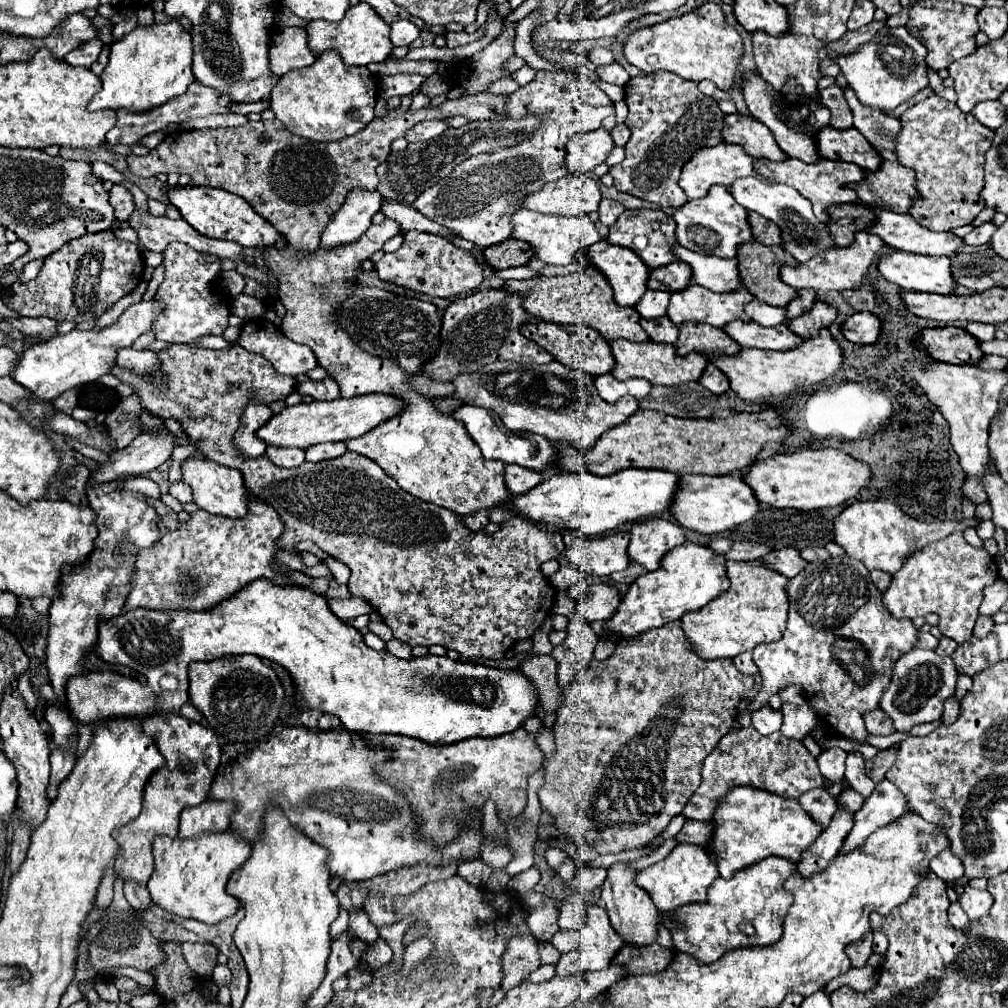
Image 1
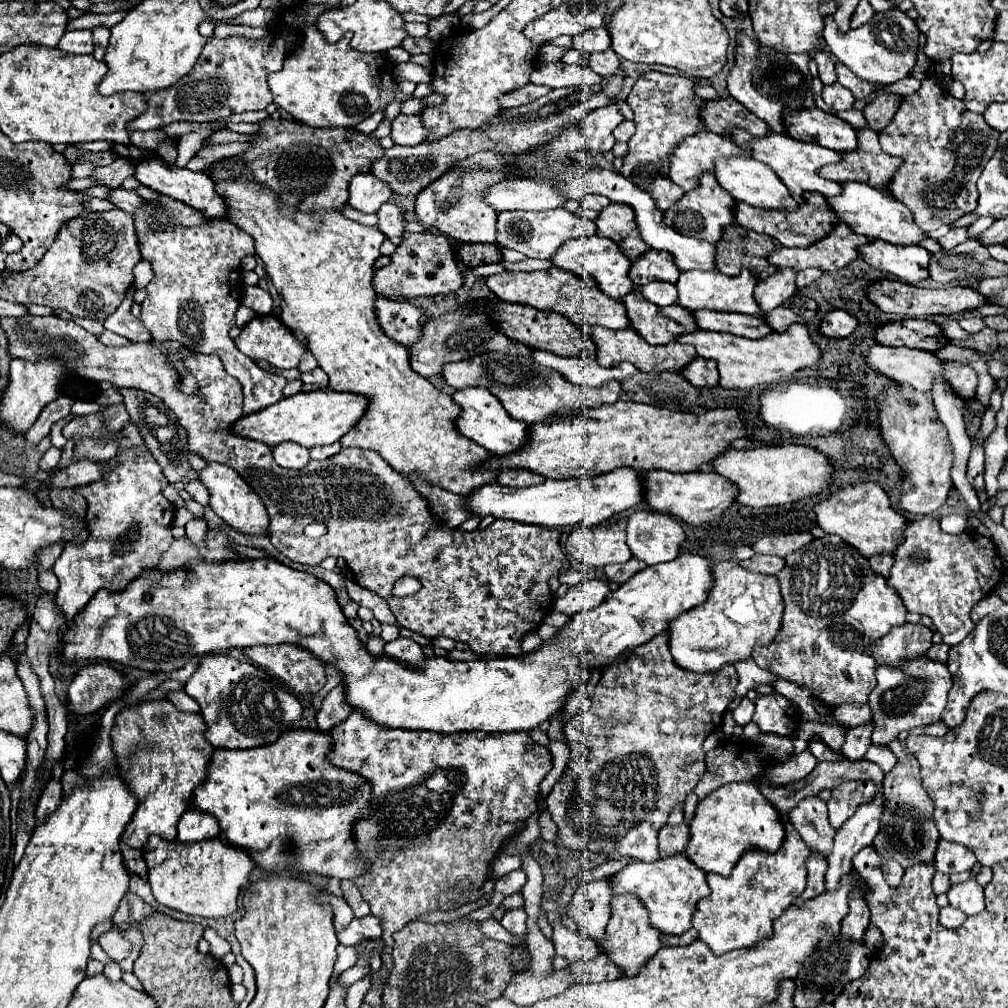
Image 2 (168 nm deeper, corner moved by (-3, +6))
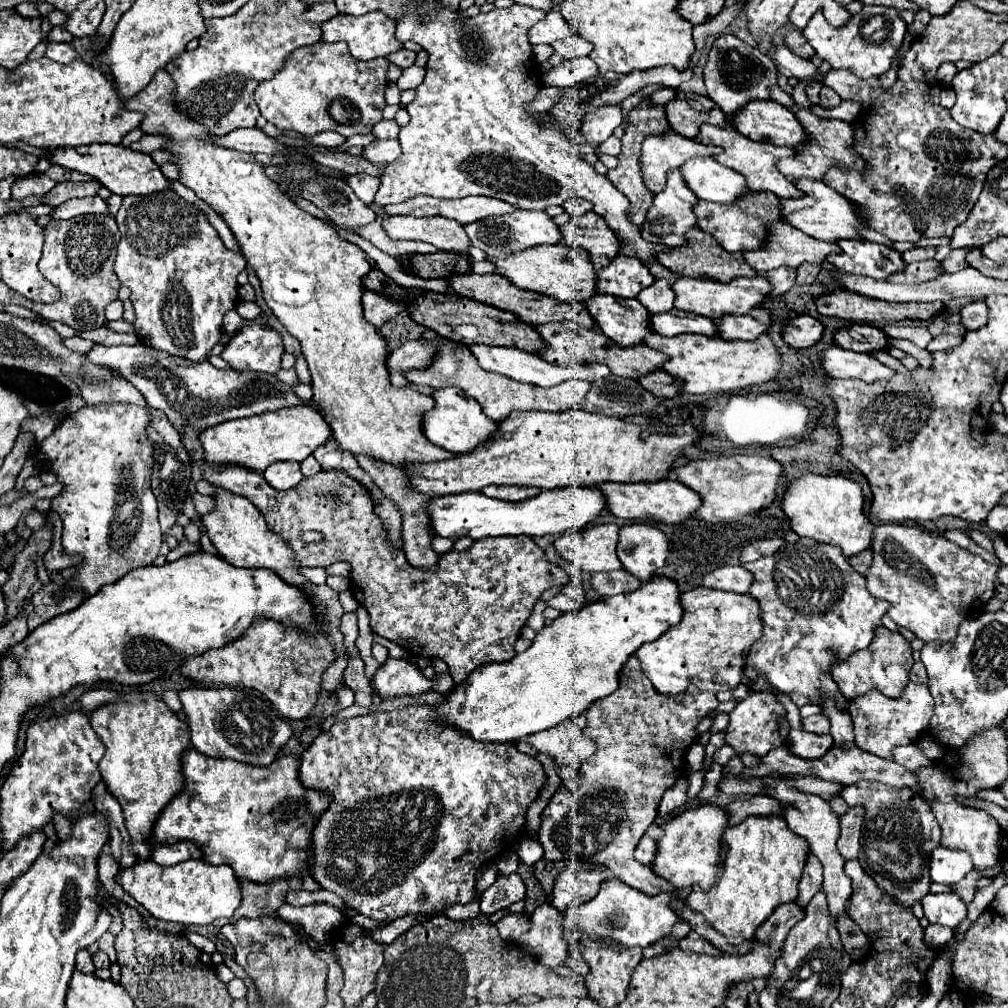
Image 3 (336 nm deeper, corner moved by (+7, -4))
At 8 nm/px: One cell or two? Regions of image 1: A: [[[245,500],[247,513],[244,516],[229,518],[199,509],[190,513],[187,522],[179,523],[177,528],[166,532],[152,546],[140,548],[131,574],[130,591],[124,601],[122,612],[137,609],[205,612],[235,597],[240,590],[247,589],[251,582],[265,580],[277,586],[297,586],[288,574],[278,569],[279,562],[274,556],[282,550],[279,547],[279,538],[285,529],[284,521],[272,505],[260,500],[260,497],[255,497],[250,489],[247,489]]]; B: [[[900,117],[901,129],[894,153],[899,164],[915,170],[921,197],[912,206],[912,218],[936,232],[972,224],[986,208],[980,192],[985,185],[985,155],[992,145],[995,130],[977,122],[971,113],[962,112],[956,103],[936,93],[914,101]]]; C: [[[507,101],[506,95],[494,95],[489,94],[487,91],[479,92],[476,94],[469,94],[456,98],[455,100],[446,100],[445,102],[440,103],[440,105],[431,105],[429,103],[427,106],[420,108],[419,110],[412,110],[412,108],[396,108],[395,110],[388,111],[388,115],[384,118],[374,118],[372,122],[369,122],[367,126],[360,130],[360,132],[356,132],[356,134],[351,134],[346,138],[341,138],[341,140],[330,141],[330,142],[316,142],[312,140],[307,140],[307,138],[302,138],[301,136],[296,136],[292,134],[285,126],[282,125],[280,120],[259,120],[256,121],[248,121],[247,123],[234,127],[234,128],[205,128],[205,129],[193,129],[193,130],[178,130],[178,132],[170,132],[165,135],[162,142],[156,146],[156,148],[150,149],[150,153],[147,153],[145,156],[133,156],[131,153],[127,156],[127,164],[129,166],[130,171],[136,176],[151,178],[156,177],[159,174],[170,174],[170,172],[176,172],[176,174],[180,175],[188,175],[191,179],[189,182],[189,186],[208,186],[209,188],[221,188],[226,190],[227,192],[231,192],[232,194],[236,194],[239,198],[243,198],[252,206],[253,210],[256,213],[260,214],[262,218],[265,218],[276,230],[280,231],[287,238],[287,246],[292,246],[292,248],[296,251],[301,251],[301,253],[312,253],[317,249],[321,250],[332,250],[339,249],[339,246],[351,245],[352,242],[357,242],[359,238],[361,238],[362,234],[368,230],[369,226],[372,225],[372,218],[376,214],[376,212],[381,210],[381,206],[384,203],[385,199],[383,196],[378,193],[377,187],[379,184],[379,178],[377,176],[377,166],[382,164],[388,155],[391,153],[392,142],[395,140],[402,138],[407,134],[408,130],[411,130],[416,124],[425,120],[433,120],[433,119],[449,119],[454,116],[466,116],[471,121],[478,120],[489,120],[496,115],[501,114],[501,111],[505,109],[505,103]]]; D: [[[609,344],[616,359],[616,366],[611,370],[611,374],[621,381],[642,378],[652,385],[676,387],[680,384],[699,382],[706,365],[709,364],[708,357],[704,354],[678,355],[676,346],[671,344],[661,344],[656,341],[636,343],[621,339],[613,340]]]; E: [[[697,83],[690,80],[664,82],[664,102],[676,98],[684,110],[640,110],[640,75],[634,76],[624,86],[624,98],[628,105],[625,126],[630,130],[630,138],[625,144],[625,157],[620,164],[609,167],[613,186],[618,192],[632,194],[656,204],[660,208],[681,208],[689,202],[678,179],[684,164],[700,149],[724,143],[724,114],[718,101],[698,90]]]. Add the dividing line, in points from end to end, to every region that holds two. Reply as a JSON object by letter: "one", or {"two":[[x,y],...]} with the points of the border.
{"A":"one","B":"one","C":{"two":[[376,191],[355,188],[345,198],[341,207],[325,226],[317,245],[318,248]]},"D":"one","E":"one"}

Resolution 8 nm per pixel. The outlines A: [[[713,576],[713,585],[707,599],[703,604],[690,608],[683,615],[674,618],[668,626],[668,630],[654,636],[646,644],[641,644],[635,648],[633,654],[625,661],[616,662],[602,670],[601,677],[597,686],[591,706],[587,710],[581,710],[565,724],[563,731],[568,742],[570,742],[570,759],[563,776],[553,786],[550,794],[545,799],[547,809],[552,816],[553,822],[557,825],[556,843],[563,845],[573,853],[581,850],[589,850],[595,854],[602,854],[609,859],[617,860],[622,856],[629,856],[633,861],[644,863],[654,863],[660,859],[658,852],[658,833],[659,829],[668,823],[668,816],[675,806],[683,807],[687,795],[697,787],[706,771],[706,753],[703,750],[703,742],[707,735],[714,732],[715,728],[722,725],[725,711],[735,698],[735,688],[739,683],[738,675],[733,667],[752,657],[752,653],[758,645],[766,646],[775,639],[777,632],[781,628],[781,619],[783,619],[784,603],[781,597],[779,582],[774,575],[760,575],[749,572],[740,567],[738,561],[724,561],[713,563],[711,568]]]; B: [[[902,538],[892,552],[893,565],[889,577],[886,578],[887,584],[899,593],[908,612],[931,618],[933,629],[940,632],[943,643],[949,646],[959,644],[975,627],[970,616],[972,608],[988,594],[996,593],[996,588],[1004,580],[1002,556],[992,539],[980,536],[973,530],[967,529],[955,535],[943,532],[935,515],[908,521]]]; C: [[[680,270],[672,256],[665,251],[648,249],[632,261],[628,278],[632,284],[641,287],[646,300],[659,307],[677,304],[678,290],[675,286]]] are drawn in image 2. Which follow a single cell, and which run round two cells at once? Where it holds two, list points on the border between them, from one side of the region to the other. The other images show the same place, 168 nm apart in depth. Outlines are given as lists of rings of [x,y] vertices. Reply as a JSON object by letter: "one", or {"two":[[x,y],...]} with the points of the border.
{"A":{"two":[[666,630],[667,647],[671,659],[683,670],[708,673],[726,665],[732,666]]},"B":"one","C":{"two":[[673,283],[671,281],[655,280],[645,283],[641,287]]}}

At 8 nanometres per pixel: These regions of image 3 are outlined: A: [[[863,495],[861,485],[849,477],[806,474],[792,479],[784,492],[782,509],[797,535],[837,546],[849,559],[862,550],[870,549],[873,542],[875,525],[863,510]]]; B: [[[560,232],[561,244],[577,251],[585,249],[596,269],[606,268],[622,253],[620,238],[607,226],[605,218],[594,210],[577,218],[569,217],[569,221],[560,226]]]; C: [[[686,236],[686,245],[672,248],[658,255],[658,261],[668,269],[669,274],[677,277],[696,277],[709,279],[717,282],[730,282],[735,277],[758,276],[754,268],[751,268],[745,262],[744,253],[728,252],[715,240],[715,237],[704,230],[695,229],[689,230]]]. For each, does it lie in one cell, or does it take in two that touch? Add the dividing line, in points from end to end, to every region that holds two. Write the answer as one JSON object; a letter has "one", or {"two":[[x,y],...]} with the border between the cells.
{"A":"one","B":"one","C":"one"}

